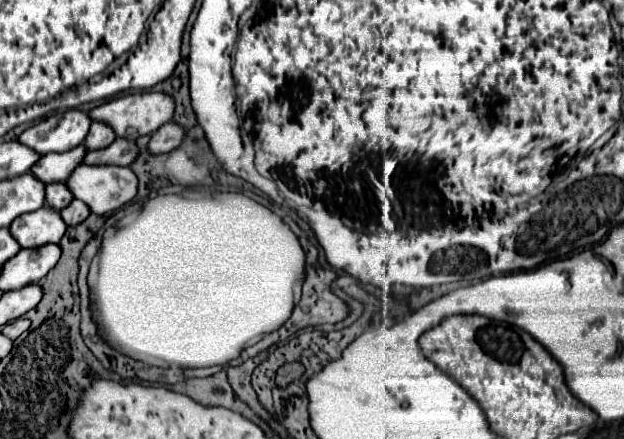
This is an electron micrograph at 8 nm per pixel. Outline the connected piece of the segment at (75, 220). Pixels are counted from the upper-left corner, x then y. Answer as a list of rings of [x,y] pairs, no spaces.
[[[73,200],[67,208],[61,210],[61,218],[65,220],[67,226],[77,226],[77,224],[81,224],[89,214],[91,214],[89,208],[87,208],[81,200]]]

